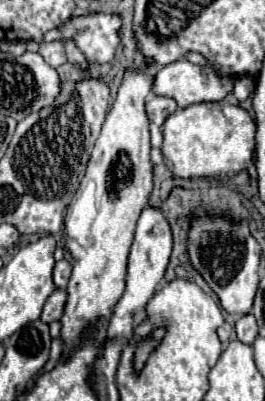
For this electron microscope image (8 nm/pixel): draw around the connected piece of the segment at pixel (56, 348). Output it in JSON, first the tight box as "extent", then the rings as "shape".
{"extent":[36,336,64,376],"shape":[[[58,336],[54,339],[52,339],[51,349],[50,349],[50,358],[49,358],[48,362],[45,364],[45,366],[38,372],[38,374],[36,376],[38,376],[44,372],[51,371],[57,364],[63,351],[64,351],[64,347],[63,347],[61,338]]]}

